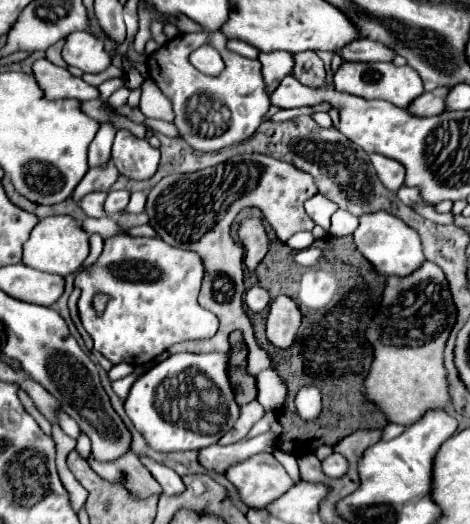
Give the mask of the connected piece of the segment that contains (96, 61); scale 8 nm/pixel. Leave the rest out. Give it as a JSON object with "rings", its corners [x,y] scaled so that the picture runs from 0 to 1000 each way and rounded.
{"rings":[[[157,61],[140,73],[132,111],[145,126],[162,126],[174,137],[213,134],[234,126],[234,103],[221,92],[221,80],[191,61]]]}

